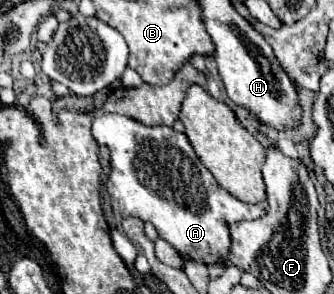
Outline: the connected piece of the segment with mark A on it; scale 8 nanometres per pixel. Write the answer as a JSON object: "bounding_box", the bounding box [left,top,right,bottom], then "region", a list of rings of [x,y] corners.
{"bounding_box":[92,115,266,265],"region":[[[100,115],[94,119],[92,135],[100,145],[106,145],[110,149],[112,173],[108,177],[106,187],[112,201],[118,205],[118,211],[124,217],[130,215],[152,223],[158,235],[166,239],[184,259],[200,261],[206,265],[226,261],[226,257],[230,255],[228,225],[238,221],[252,221],[266,213],[264,205],[242,203],[226,189],[222,189],[218,181],[212,177],[212,173],[196,157],[188,137],[184,133],[174,131],[172,127],[146,127],[124,115]]]}

